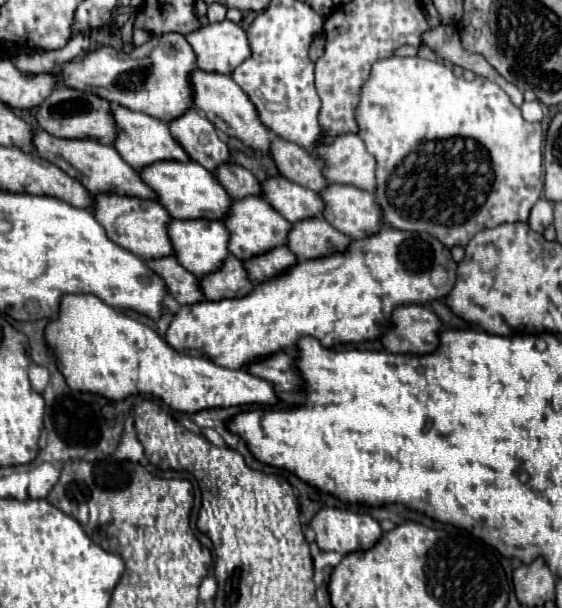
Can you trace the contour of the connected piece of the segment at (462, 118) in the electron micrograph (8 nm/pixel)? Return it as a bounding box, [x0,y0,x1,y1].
[357,58,543,248]

